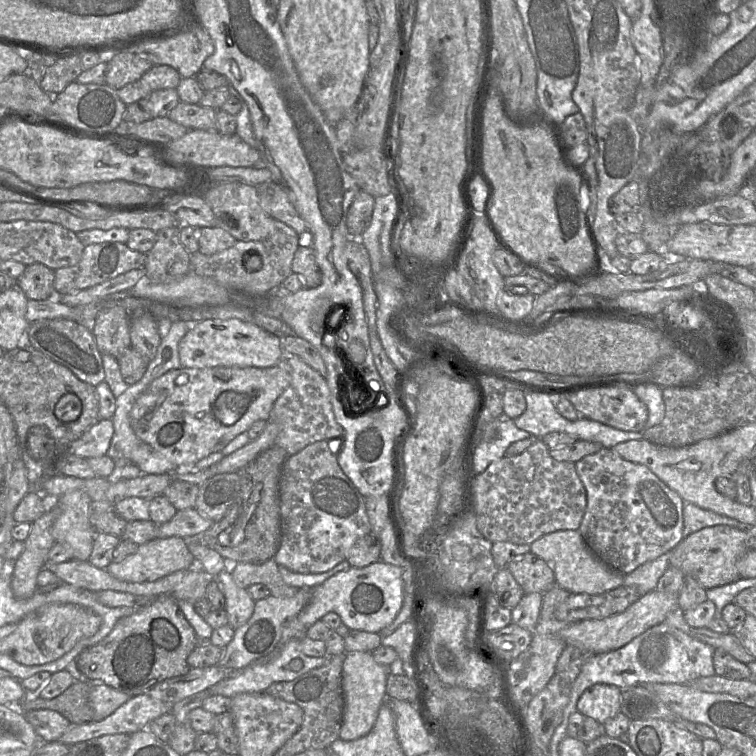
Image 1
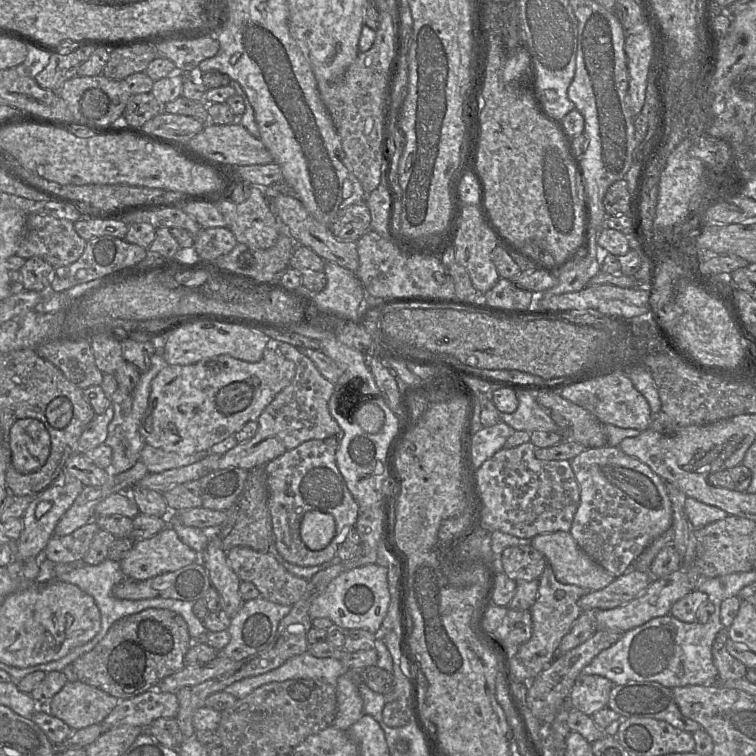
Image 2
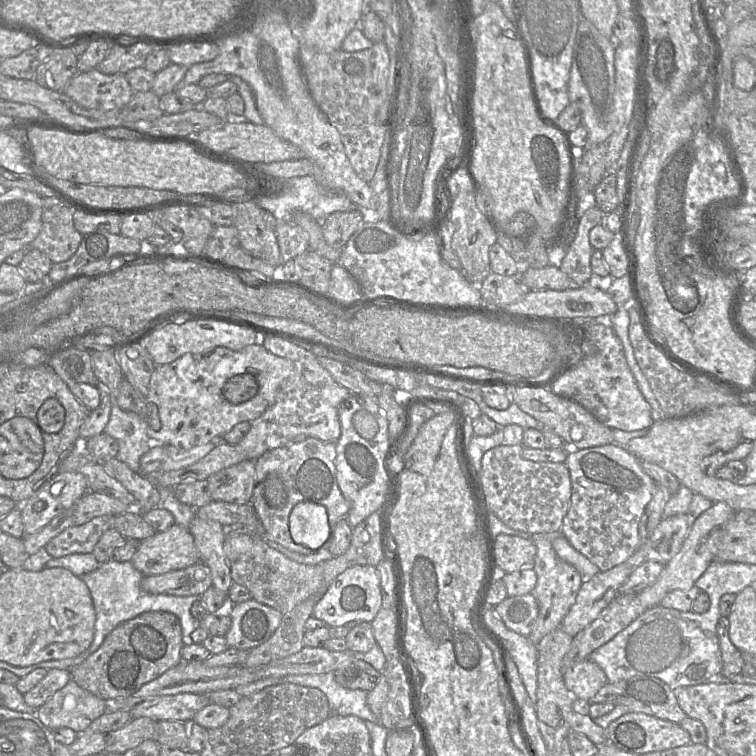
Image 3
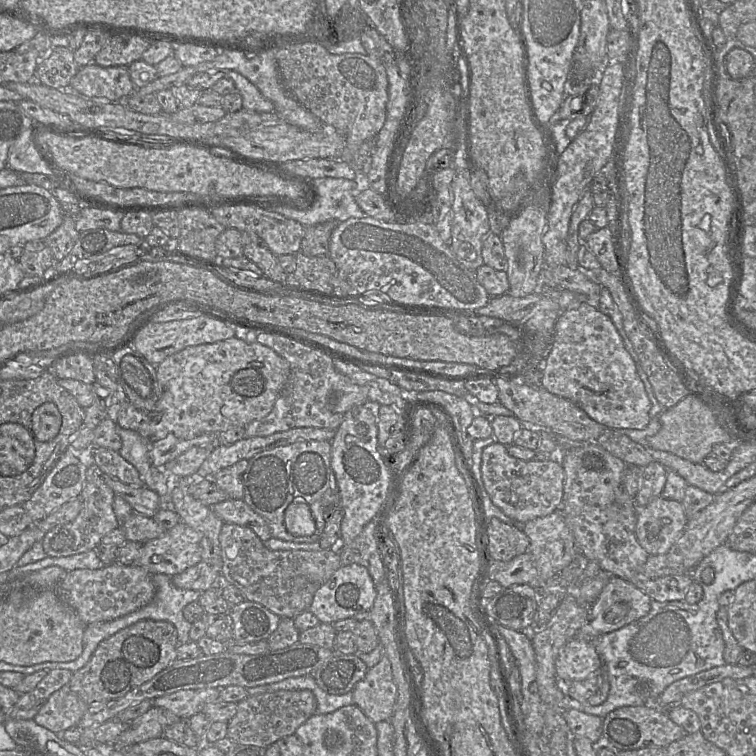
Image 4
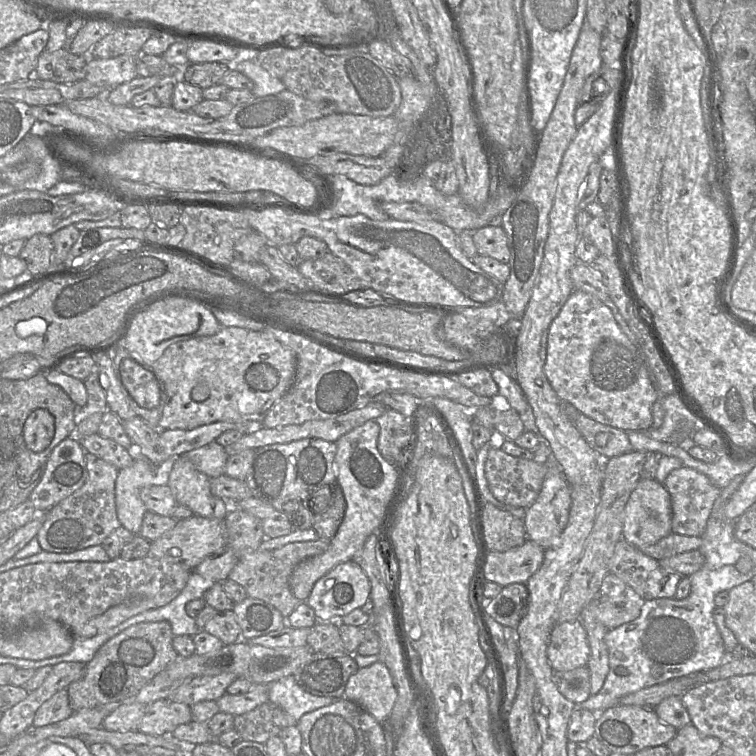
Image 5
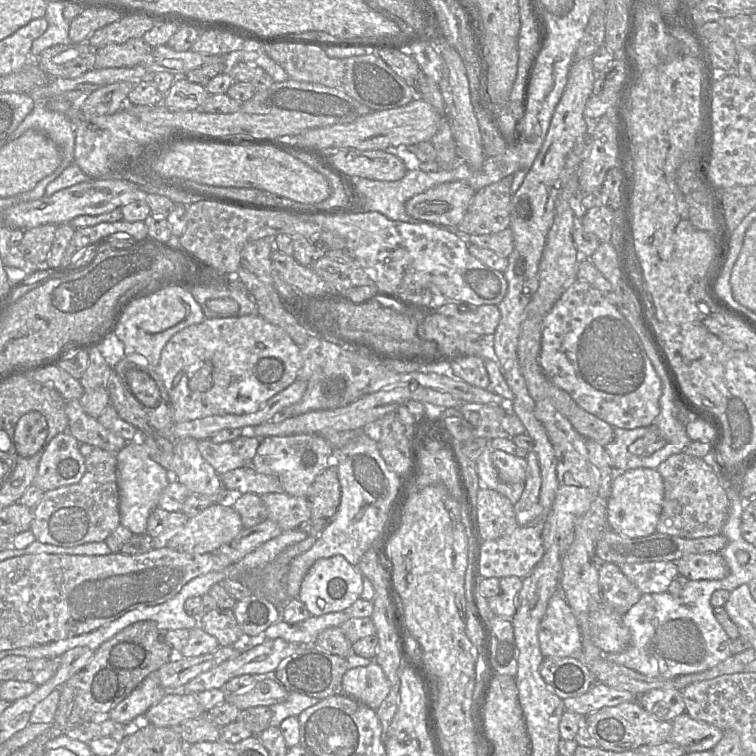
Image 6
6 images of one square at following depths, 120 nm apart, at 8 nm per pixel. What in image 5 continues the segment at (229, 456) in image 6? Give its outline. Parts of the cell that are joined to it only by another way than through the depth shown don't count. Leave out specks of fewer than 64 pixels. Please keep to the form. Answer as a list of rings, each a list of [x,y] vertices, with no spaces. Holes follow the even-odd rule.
[[[212,441],[203,447],[185,453],[182,457],[191,461],[198,471],[211,479],[224,474],[229,455],[225,447]]]

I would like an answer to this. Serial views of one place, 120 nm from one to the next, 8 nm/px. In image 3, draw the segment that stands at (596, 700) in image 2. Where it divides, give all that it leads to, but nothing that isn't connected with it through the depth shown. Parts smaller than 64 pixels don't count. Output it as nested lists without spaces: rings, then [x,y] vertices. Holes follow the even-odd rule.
[[[587,658],[563,673],[564,683],[574,698],[582,705],[588,705],[597,692],[608,682],[603,669]]]

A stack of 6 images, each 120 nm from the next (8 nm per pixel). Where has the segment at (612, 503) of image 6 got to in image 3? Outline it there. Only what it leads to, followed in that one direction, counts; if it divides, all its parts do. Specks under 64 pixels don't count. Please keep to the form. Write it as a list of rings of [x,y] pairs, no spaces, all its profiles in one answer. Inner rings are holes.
[[[688,514],[662,519],[645,544],[646,559],[666,565],[681,549],[690,528]]]

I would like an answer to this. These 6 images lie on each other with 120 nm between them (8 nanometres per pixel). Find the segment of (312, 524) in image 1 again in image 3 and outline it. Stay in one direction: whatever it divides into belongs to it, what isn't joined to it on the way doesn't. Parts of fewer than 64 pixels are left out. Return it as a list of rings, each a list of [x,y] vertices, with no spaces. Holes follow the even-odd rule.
[[[316,438],[286,445],[267,451],[254,461],[255,485],[250,504],[265,529],[265,538],[273,540],[290,551],[304,555],[317,551],[301,547],[295,543],[289,532],[289,515],[300,502],[322,505],[328,513],[332,533],[341,519],[346,519],[349,503],[339,489],[336,480],[336,442],[322,442]]]

